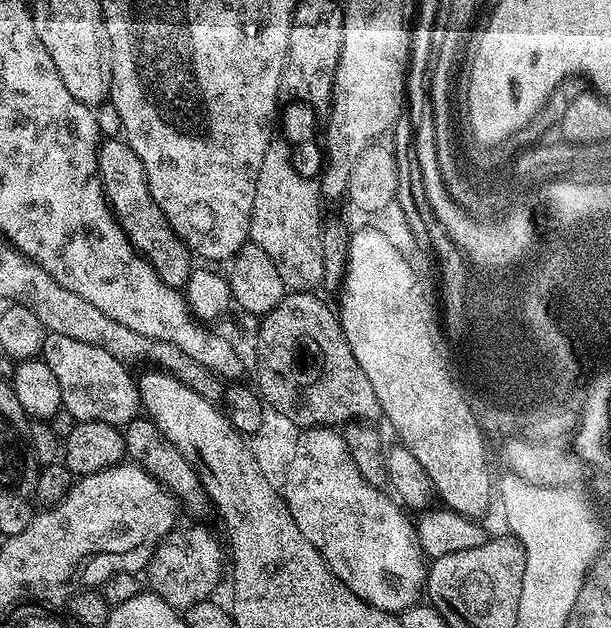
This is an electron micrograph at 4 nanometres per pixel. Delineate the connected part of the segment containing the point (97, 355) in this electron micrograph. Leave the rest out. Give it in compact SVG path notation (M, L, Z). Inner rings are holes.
M46 332L41 357L59 382L62 406L75 415L77 422L98 421L124 427L138 416L141 396L134 374L129 374L130 366L103 351L103 347L91 347L91 343L81 343L68 335Z

